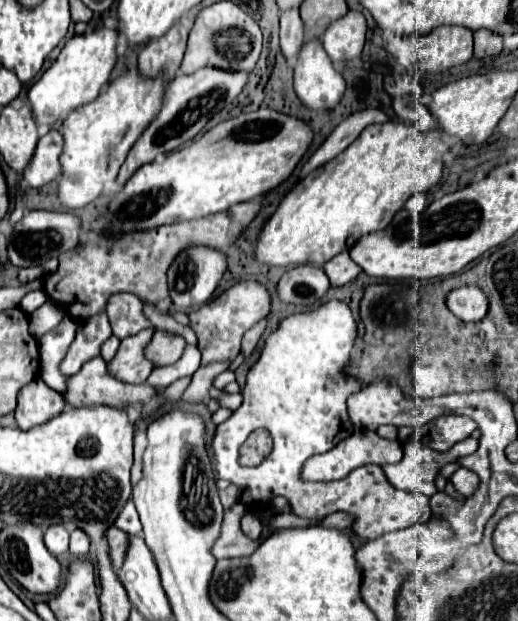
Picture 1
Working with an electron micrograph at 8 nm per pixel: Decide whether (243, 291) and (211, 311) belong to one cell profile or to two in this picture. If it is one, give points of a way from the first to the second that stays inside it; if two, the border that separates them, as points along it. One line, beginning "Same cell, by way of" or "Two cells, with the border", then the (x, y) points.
Same cell, by way of (226, 308)

